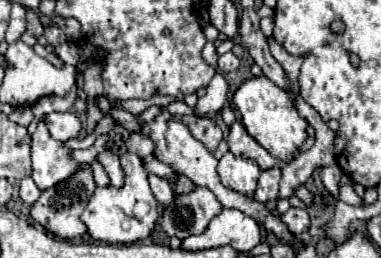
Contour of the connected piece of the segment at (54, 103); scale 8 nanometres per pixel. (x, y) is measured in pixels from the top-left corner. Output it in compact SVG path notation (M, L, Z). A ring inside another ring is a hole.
M74 85L72 90L62 98L54 95L45 96L32 105L35 120L27 127L29 135L35 132L39 119L42 119L45 115L51 112L70 110L75 102L77 89L77 86Z

